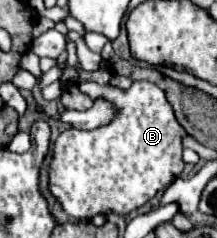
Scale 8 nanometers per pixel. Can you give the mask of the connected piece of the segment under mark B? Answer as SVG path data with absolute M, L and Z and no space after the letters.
M83 82L79 90L91 100L107 100L115 108L115 118L89 132L67 128L59 134L53 144L49 190L63 204L63 210L77 220L89 220L95 214L125 216L183 172L181 154L187 132L177 122L163 90L151 82L133 82L129 90Z

